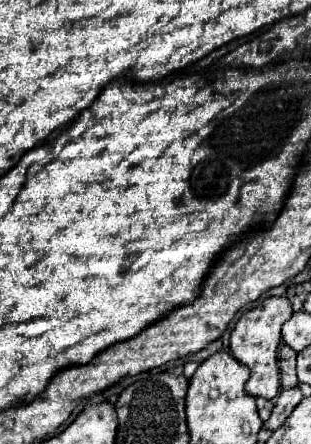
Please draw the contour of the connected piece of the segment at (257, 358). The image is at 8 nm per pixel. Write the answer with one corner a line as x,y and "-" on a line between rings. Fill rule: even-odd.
267,298
263,306
249,310
241,316
235,330
231,332
231,356
245,364
251,370
251,378
245,384
245,392
249,392
255,398
267,398
273,400
279,394
279,366
277,366
277,352
281,344
281,326
291,318
293,308
287,298

